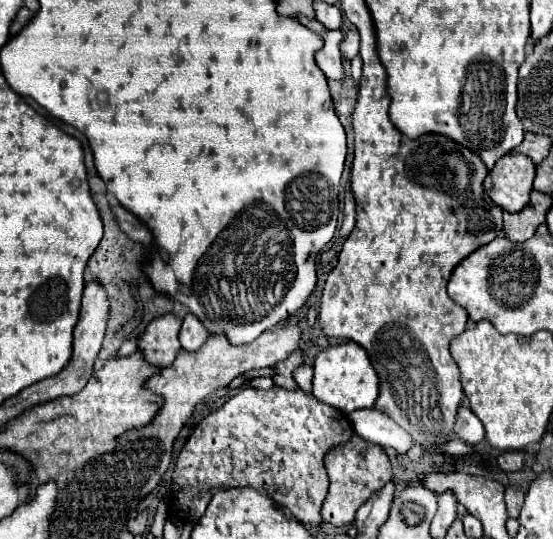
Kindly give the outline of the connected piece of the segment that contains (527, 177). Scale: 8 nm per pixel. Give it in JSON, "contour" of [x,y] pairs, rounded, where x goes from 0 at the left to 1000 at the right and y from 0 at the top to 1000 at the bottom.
{"contour":[[[931,284],[910,288],[873,336],[877,358],[910,391],[935,395],[957,373],[967,328],[964,321],[967,321],[967,302],[957,291]]]}

